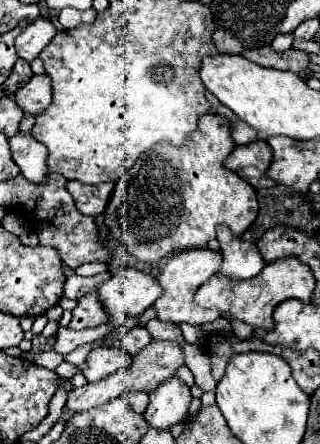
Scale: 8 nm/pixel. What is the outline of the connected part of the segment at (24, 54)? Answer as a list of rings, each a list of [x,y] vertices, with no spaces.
[[[38,18],[32,24],[28,24],[24,28],[24,32],[16,38],[16,50],[18,56],[24,58],[26,62],[32,62],[40,56],[40,52],[52,42],[52,38],[56,36],[56,28],[52,22]]]

